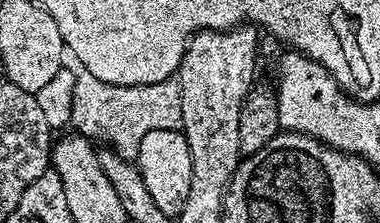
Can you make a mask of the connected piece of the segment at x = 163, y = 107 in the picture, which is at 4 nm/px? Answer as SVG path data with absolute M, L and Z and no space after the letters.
M79 70L70 91L70 123L75 132L91 141L103 139L103 144L117 151L123 159L137 160L140 143L146 133L153 130L179 130L182 126L180 85L171 77L152 85L117 87L92 77L92 73Z

